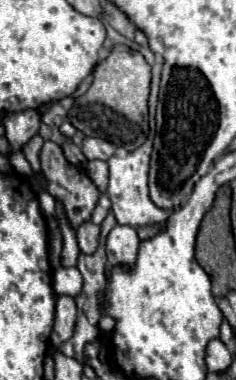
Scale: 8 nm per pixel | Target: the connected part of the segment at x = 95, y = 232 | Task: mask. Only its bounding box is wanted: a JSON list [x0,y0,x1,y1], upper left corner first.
[76,221,100,255]

